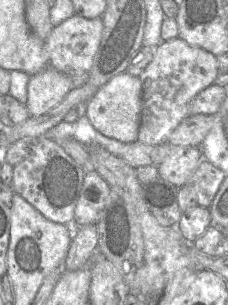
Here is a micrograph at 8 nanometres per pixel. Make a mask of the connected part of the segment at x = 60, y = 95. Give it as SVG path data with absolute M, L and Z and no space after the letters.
M52 67L31 75L26 106L30 116L40 116L57 106L73 88L71 78Z

